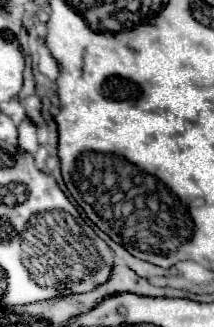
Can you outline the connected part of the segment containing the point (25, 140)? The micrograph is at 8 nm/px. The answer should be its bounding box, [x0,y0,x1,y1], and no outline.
[18,120,38,154]

